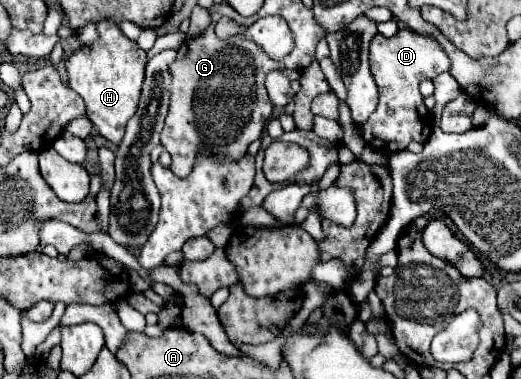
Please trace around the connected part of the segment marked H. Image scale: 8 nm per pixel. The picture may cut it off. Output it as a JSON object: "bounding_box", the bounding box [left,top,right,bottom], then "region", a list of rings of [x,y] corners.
{"bounding_box":[68,19,146,143],"region":[[[102,19],[96,25],[98,39],[76,49],[68,61],[68,85],[86,101],[86,115],[94,123],[96,131],[112,141],[120,143],[124,137],[124,127],[128,119],[136,113],[140,89],[144,81],[146,53],[138,43],[130,41],[112,19]]]}

